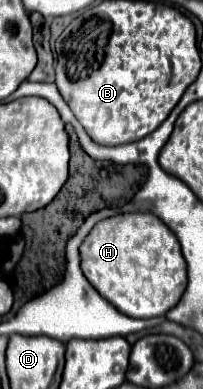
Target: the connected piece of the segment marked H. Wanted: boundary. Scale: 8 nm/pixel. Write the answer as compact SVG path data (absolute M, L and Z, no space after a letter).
M119 213L99 221L81 245L81 265L89 283L121 313L137 319L165 315L173 309L187 287L187 263L175 233L153 213Z

